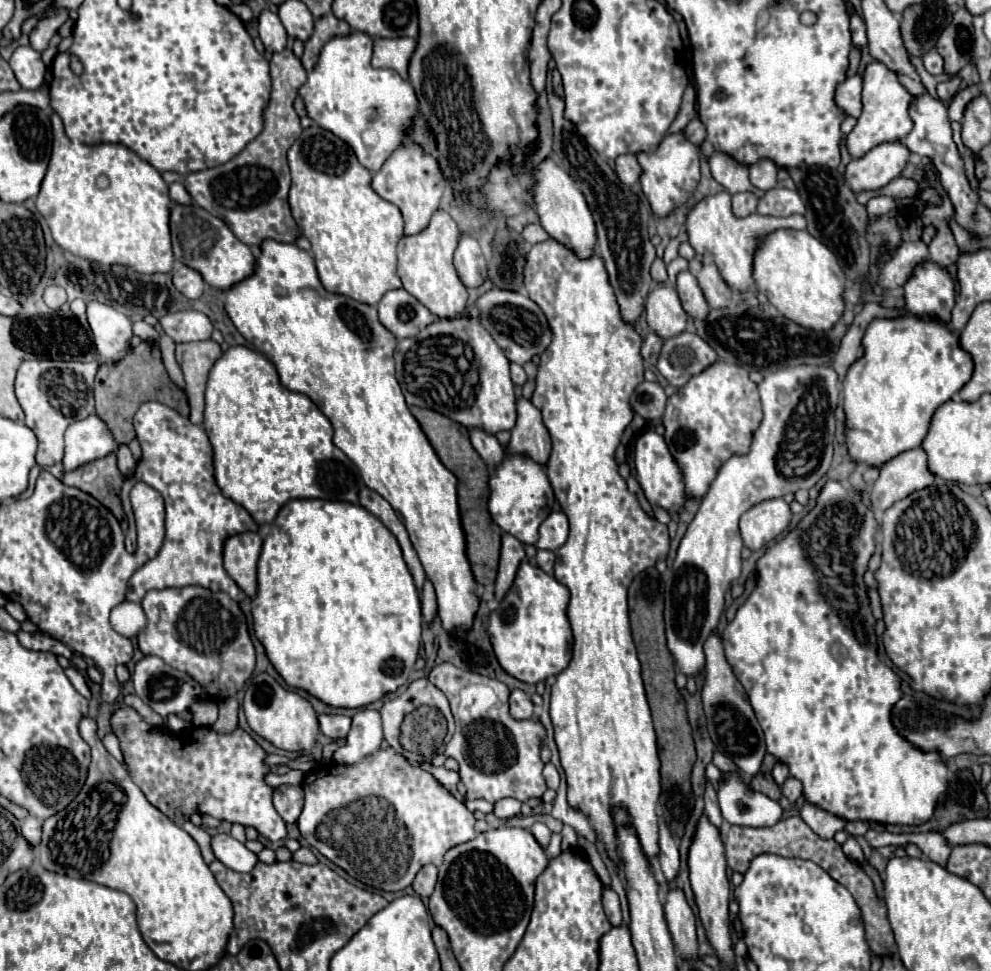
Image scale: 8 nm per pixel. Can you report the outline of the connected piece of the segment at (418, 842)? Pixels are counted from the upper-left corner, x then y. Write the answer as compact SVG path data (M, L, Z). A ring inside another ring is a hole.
M393 747L381 749L361 765L319 765L305 777L303 791L305 807L297 821L301 835L351 877L381 891L401 891L409 887L423 865L431 863L439 867L451 847L475 839L475 817L465 803L451 793L451 787L439 783L433 773L423 771ZM397 767L401 773L395 773Z

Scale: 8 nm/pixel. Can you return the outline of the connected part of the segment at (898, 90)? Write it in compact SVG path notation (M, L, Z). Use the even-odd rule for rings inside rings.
M871 61L863 73L863 111L853 131L845 137L845 147L849 155L853 159L859 159L881 143L901 141L913 129L913 121L909 121L907 113L909 101L911 97L909 93L905 93L905 87L897 81L897 75L889 73L889 69L885 69L885 65L881 65L879 61Z

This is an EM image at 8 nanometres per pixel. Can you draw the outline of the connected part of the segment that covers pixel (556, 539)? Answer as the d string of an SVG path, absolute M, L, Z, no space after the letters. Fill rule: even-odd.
M549 513L549 517L541 523L539 527L539 541L535 543L537 549L547 549L547 551L557 551L569 535L569 523L565 513Z

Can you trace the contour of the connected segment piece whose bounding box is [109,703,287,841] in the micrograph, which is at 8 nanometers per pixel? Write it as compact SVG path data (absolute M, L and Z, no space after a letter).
M115 703L115 709L109 717L109 725L121 743L121 753L129 777L139 785L147 801L153 807L157 807L163 815L167 815L173 823L183 825L195 813L211 815L219 821L229 821L231 817L231 823L241 823L243 827L255 827L259 835L263 835L269 841L275 841L275 837L287 837L285 821L281 821L279 813L273 807L275 787L265 783L265 777L275 773L273 765L265 761L267 751L239 725L233 731L225 733L219 733L211 727L187 727L175 733L171 729L147 725L135 709L123 703Z

